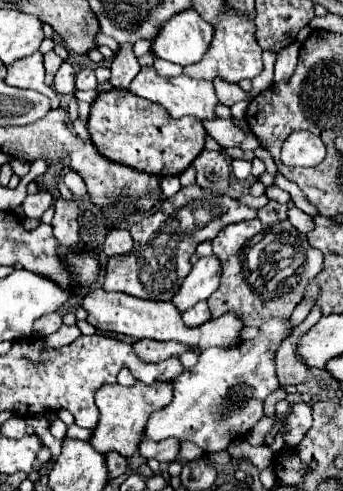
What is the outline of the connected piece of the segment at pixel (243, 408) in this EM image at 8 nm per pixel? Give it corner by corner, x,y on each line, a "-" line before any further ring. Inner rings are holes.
270,320
270,322
262,324
260,330
262,330
262,334
258,338
244,340
242,344
238,344
238,348
232,348
230,352
220,350
220,348
202,350
198,364
192,370
182,372
174,380
172,402
148,418
142,438
152,440
152,442
162,442
162,440
174,436
178,440
190,440
190,442
198,444
204,452
222,452
228,448
228,444
232,440
246,436
252,430
252,426
264,416
266,396
278,388
274,356
276,356
280,338
284,338
284,332
288,330
288,320

